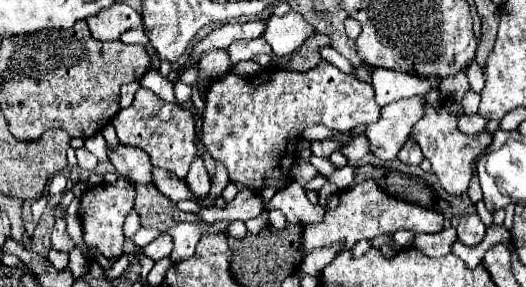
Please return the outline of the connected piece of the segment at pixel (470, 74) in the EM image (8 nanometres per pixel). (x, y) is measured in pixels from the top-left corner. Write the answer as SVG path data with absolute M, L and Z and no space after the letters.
M471 61L471 63L467 65L465 75L467 75L469 85L473 87L473 91L481 93L481 89L483 89L483 69L477 65L477 61Z

